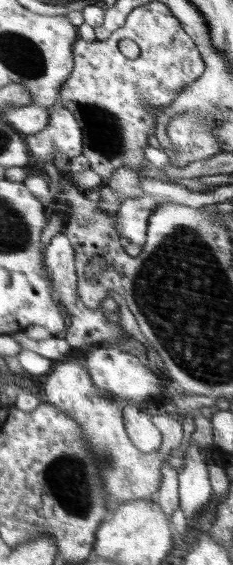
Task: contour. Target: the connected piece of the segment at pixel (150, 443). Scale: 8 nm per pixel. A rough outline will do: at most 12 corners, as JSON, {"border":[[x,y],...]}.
{"border":[[125,406],[128,436],[141,452],[159,451],[163,433],[152,415]]}

